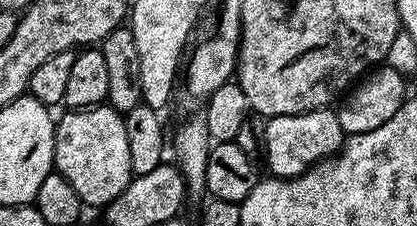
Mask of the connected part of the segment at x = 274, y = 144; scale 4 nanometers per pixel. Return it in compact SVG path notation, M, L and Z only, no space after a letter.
M332 107L311 110L303 114L270 116L265 120L266 152L264 167L270 168L274 177L290 180L303 174L321 160L328 160L341 151L347 135L339 124L339 118Z

